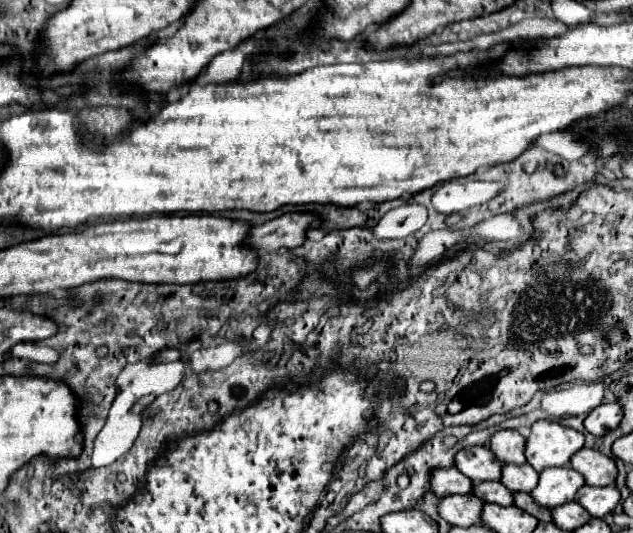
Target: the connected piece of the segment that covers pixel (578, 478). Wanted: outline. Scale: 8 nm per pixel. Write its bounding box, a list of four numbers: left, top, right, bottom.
[530,467,584,509]

